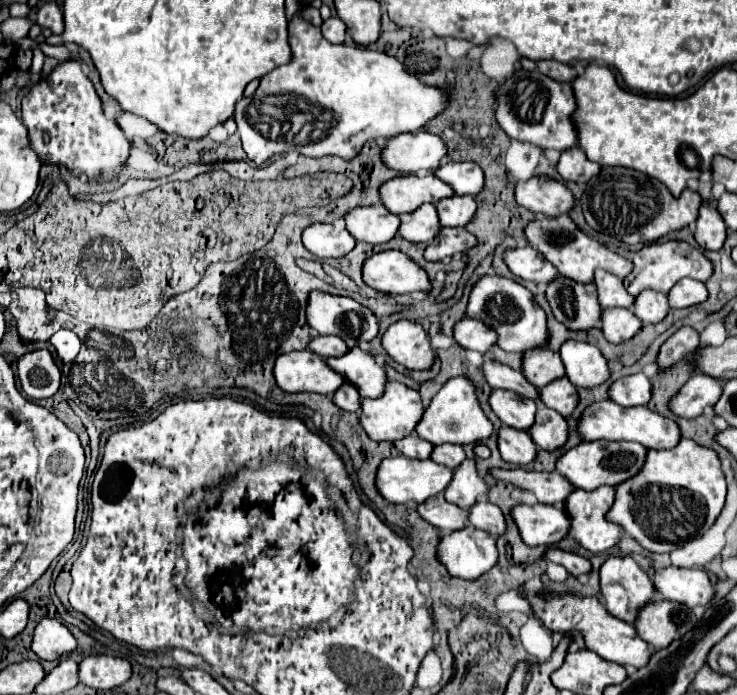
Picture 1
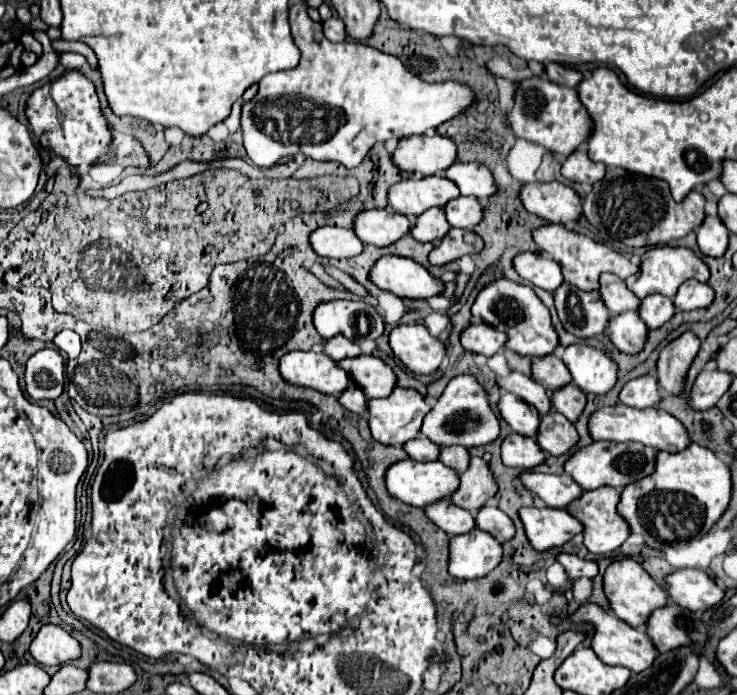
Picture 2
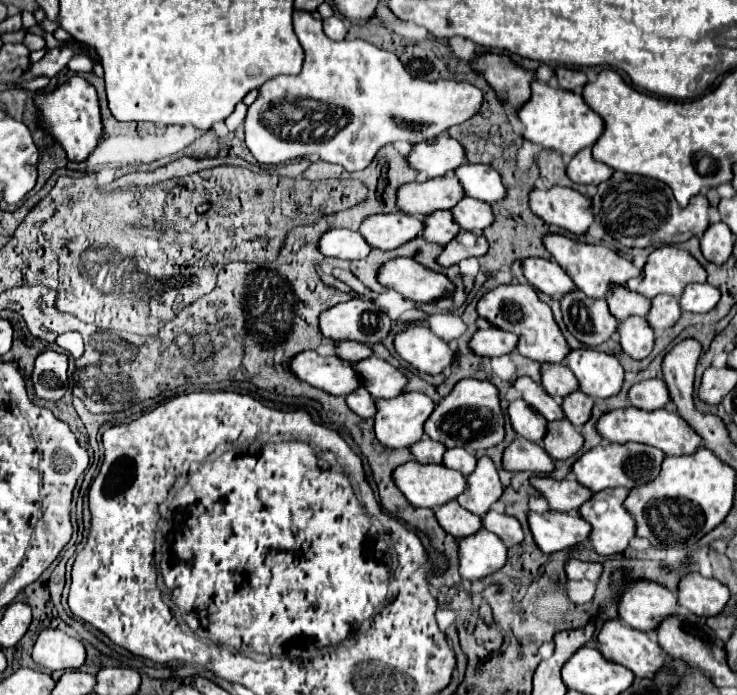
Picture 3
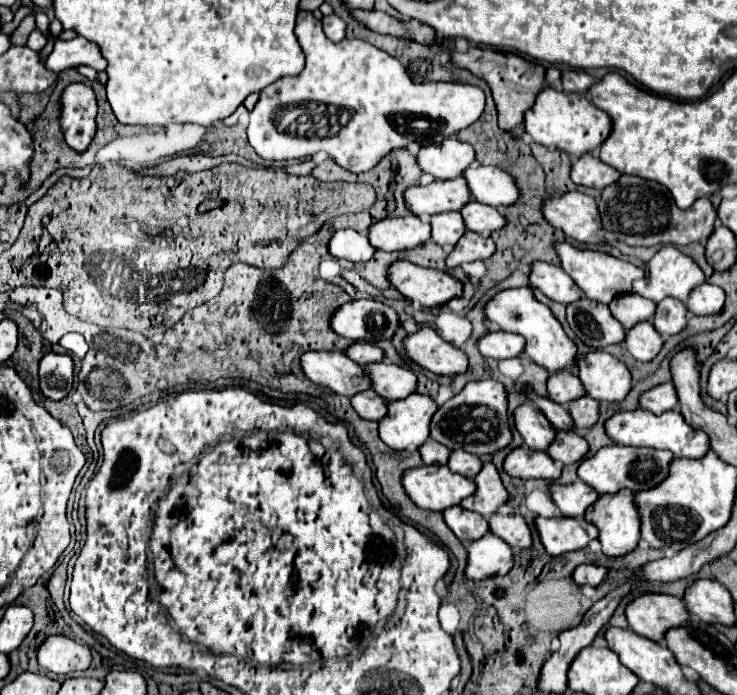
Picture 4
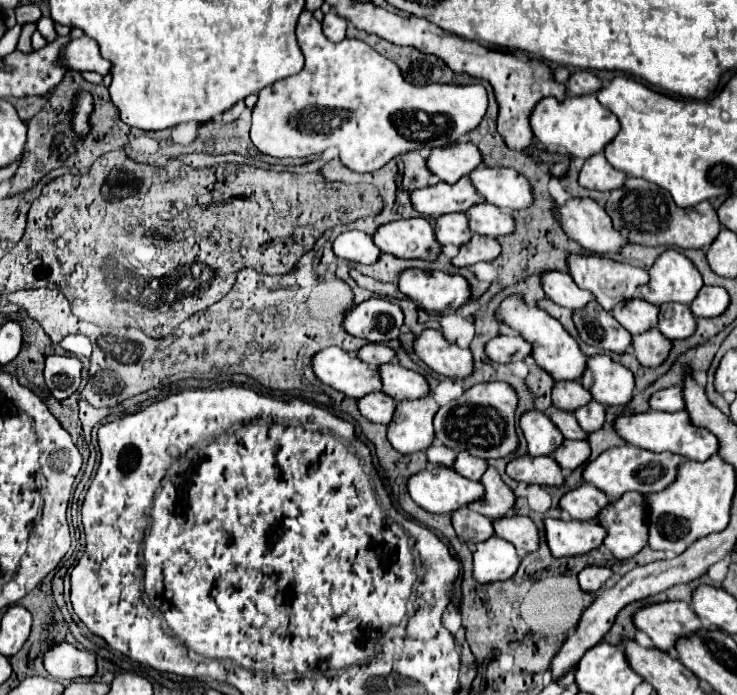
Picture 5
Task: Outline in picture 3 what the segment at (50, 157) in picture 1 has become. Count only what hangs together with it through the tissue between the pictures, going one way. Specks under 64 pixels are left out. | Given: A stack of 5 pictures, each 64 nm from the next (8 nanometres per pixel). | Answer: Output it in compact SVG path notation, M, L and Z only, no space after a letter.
M72 76L50 94L40 94L36 98L36 108L42 116L42 126L46 128L48 134L60 140L60 146L68 152L70 160L82 162L94 152L102 136L102 120L100 120L96 90L90 82L86 82L80 76Z

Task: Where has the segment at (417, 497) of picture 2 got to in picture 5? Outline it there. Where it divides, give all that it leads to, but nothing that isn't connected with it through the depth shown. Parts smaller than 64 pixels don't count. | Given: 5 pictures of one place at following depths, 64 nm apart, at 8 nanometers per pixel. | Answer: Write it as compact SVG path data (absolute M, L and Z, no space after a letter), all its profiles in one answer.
M428 468L408 480L412 500L432 514L452 514L484 498L484 486L472 482L450 468Z

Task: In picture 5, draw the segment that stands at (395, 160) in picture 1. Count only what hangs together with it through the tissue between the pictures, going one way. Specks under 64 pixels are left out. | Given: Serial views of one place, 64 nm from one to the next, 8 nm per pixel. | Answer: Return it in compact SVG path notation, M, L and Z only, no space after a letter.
M468 140L456 142L446 148L434 148L432 156L428 158L430 172L448 184L456 184L462 176L470 174L482 164L484 158L480 150Z

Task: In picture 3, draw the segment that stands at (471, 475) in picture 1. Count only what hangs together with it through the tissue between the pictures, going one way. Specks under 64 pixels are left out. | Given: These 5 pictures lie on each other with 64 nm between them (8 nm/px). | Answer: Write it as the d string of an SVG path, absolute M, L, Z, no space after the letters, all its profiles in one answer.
M488 456L480 458L476 472L472 472L472 476L468 476L466 480L468 480L468 492L464 492L464 496L458 498L458 504L470 510L472 514L484 516L490 510L490 506L496 500L500 500L504 492L492 460Z

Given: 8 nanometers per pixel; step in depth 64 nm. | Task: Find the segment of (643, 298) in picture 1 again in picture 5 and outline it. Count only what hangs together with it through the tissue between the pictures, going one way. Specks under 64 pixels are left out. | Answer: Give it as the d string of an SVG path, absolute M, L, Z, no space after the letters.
M662 304L658 330L670 340L690 338L696 332L696 318L690 306L684 304Z

